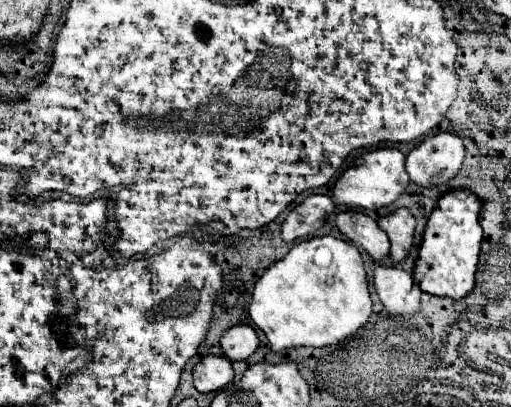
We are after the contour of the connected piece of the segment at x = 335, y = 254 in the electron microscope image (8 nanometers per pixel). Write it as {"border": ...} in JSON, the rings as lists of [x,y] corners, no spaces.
{"border":[[[332,235],[314,237],[294,245],[284,259],[272,263],[266,269],[266,273],[256,281],[250,301],[250,317],[266,333],[270,349],[274,349],[276,353],[298,345],[308,347],[336,345],[342,339],[350,337],[356,329],[360,329],[368,321],[370,313],[372,313],[372,299],[368,291],[368,279],[362,255],[352,243],[346,243]]]}

